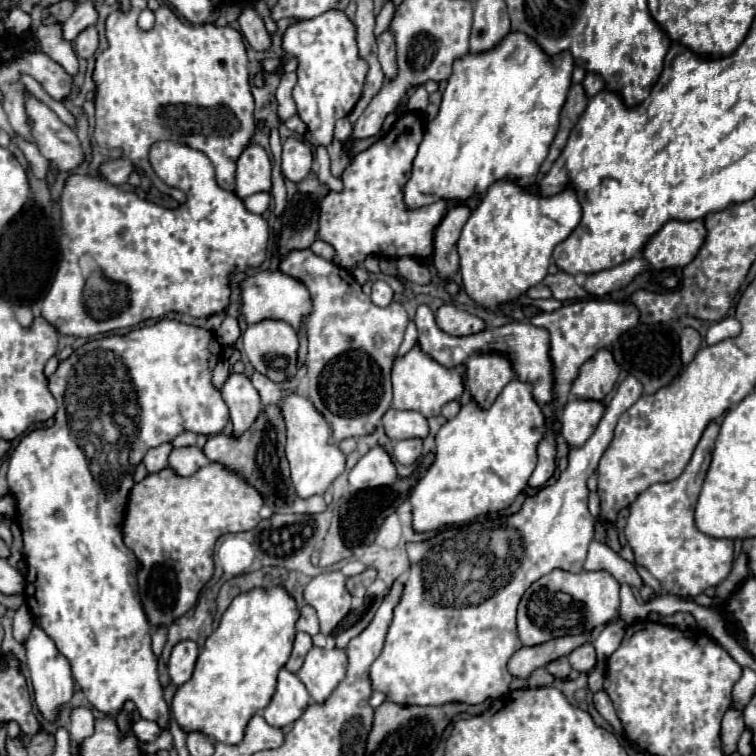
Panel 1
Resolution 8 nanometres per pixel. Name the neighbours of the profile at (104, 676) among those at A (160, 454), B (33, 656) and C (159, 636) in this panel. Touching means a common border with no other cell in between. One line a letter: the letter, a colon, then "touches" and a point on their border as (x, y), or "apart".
A: touches (153, 447)
B: touches (58, 652)
C: touches (150, 645)

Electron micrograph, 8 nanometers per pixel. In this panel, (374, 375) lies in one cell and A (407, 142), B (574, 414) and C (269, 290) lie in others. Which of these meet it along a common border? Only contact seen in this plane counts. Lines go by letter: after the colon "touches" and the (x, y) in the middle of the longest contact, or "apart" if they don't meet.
A: touches (339, 265)
B: apart
C: touches (307, 290)

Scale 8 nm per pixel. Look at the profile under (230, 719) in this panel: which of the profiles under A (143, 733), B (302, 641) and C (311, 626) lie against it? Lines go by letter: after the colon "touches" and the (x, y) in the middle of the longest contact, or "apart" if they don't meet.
A: apart
B: touches (291, 649)
C: touches (296, 620)

